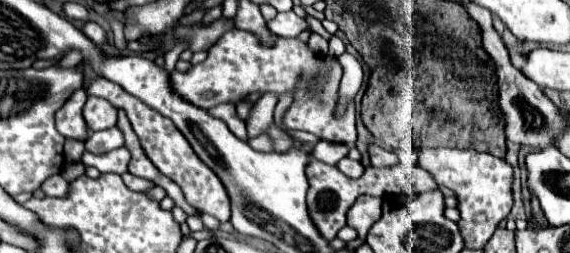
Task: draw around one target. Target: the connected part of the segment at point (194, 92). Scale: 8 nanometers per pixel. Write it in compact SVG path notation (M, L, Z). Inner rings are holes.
M231 28L217 40L215 46L211 46L205 62L191 66L187 72L171 72L169 82L179 98L185 98L197 108L209 110L221 102L237 102L239 96L253 92L277 92L279 96L285 92L293 94L307 88L309 80L321 72L325 72L325 60L315 56L299 38L277 36L275 46L267 48L253 34Z

